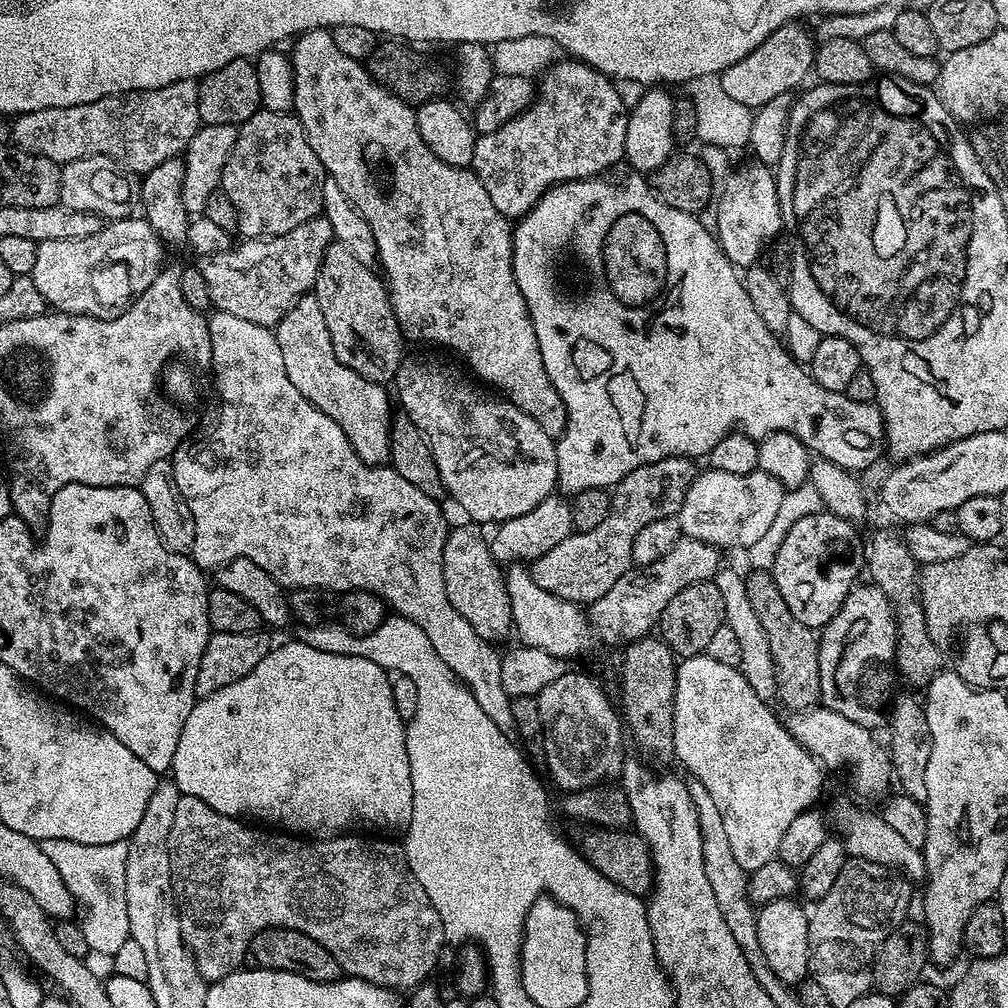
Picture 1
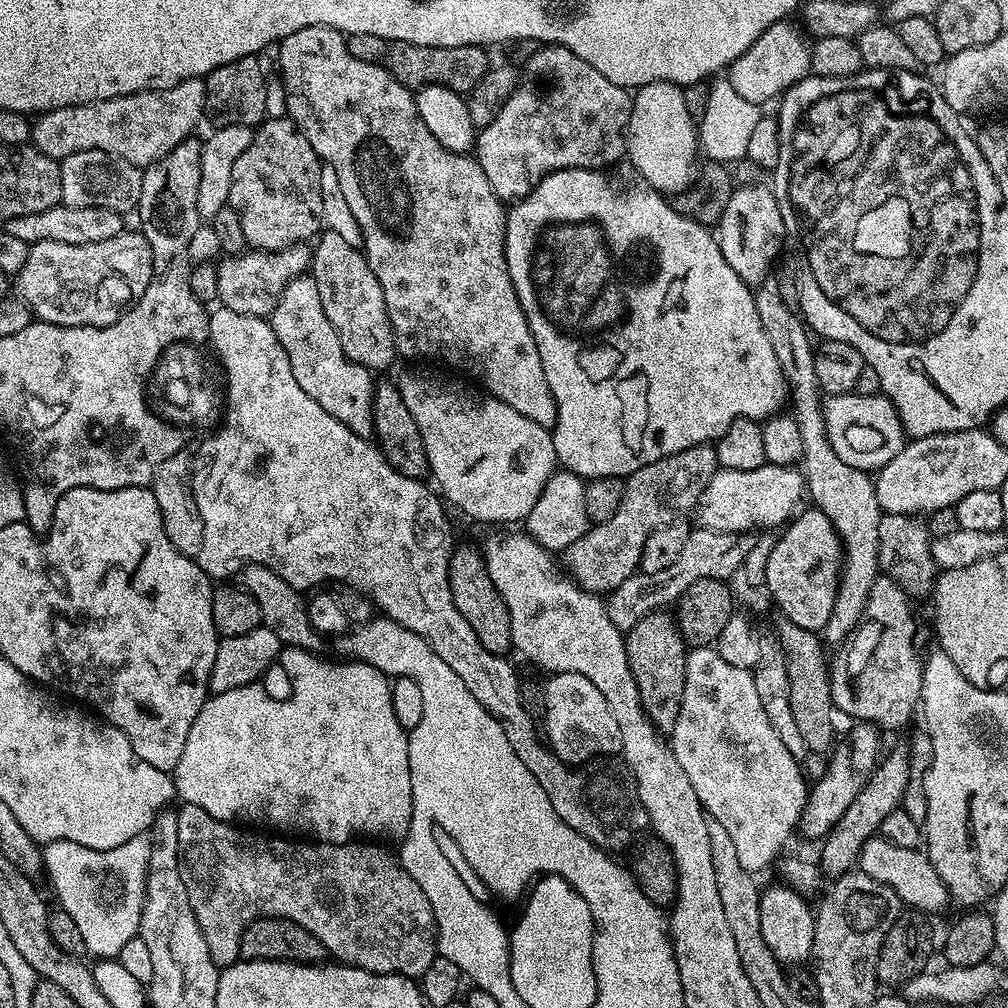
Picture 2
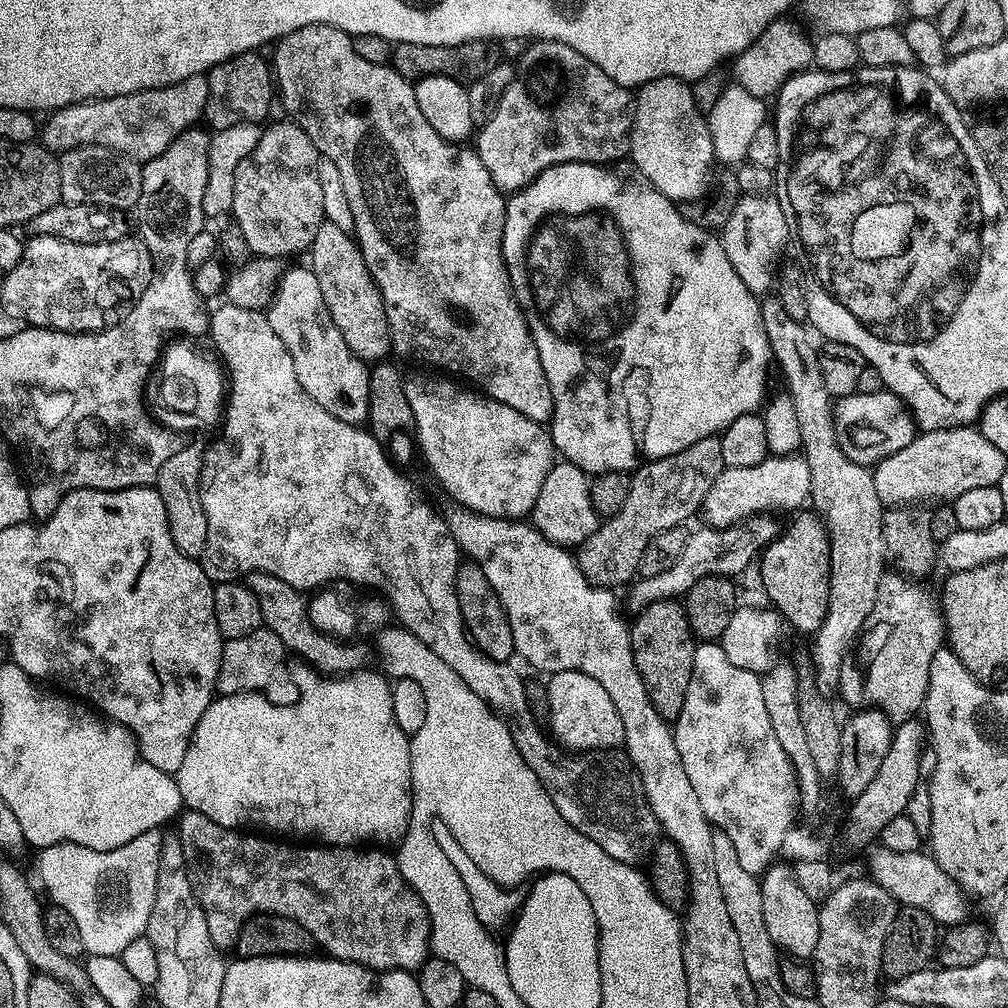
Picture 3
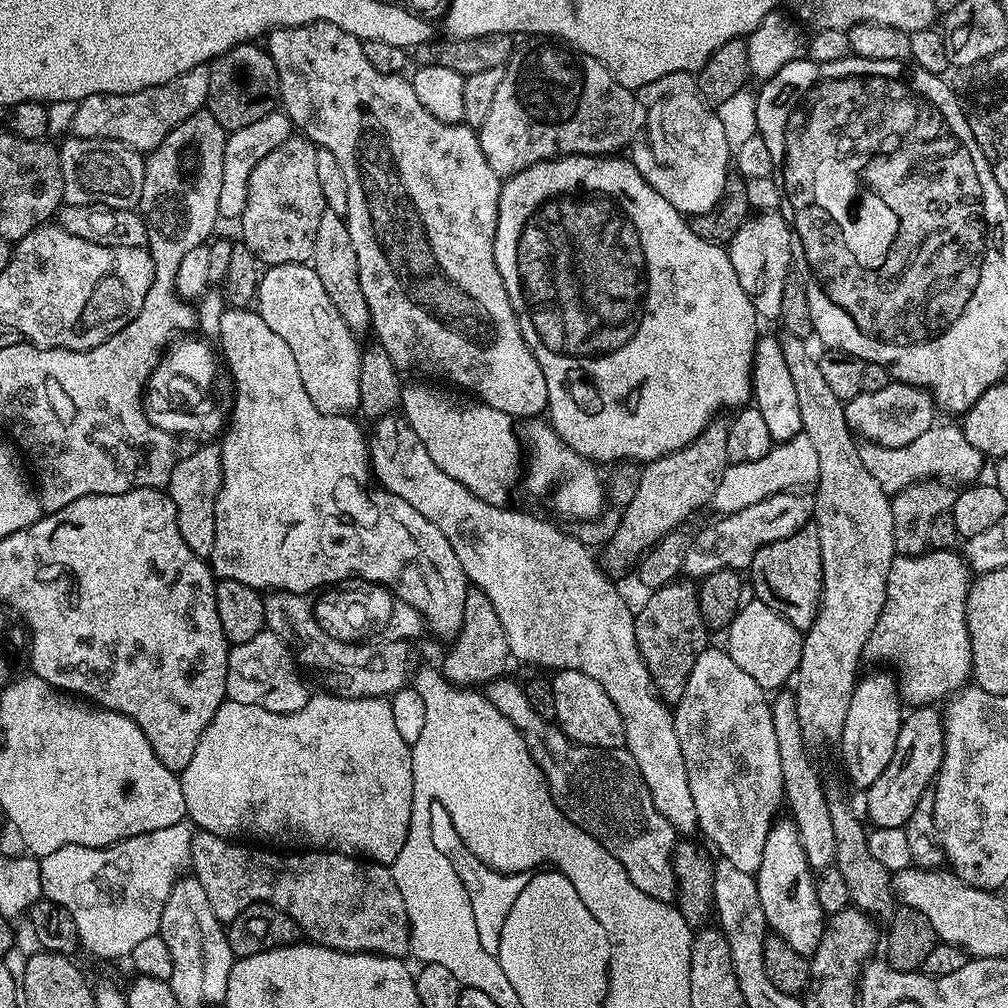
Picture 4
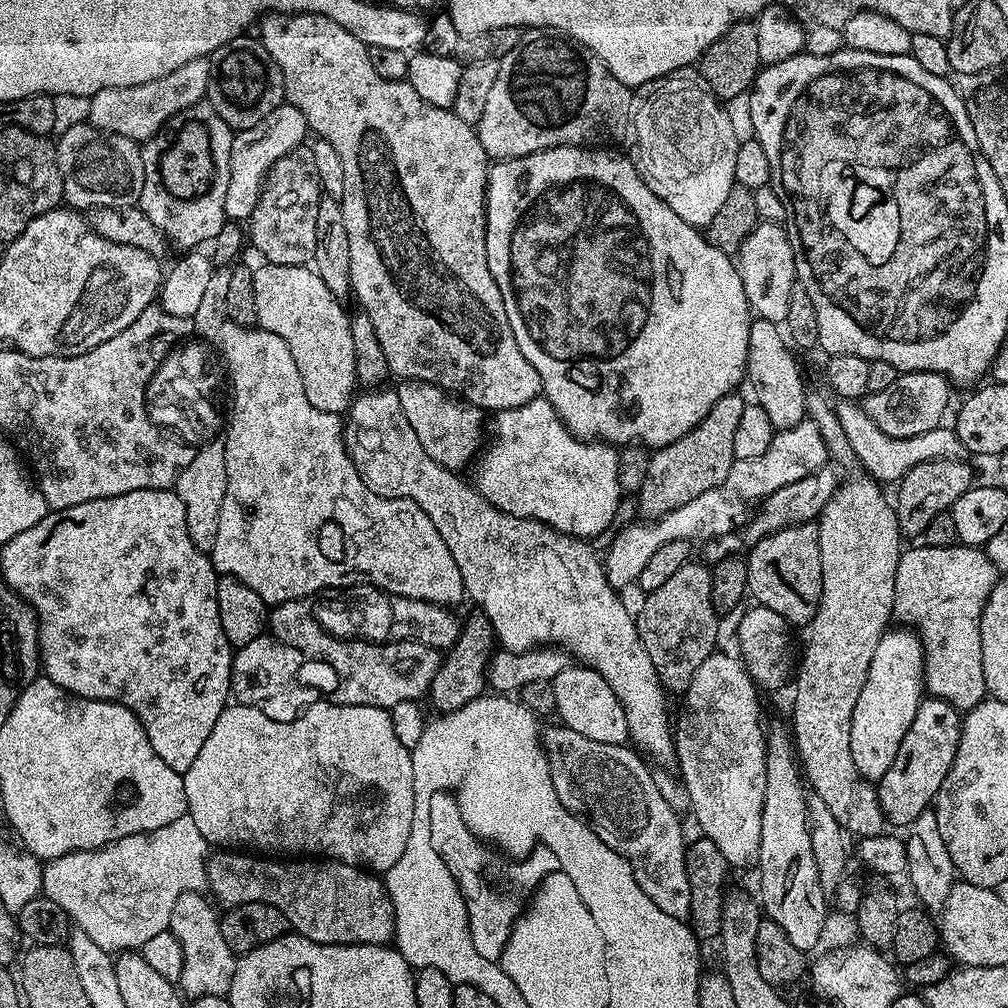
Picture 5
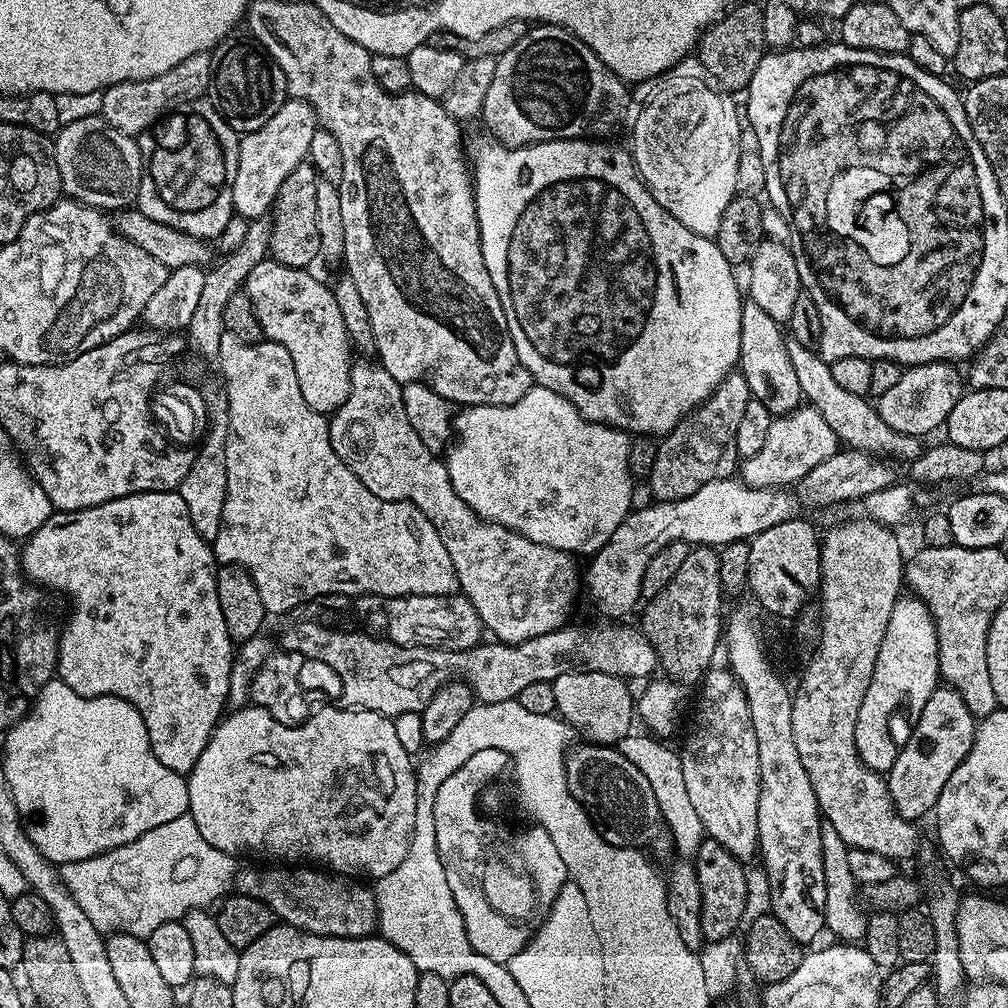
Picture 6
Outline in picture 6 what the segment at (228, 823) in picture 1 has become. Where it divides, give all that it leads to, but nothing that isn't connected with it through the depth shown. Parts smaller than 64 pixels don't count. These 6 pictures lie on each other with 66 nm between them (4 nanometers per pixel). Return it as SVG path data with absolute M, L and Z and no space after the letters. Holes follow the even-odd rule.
M312 866L284 867L288 868L241 871L234 880L235 891L239 895L261 900L272 908L283 923L310 934L362 938L377 931L376 894L367 883L328 870L317 870Z

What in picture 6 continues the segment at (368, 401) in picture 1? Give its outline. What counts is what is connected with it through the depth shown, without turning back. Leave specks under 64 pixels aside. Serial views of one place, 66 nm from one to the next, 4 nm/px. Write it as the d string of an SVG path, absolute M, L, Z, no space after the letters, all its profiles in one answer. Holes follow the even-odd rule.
M265 258L250 270L244 281L243 291L258 314L258 322L265 337L276 344L284 344L286 350L290 350L290 362L294 362L294 374L298 374L298 386L302 390L302 398L306 398L306 403L310 405L310 410L331 414L340 409L342 402L346 402L350 394L354 348L349 341L346 326L343 325L342 313L338 310L333 289L310 273L312 272L303 268L280 264L273 258Z

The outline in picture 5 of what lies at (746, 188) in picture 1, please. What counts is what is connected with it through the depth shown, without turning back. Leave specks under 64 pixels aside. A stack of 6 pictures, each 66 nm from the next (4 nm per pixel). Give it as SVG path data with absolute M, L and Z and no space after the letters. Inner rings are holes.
M757 223L746 242L742 242L738 253L738 267L749 309L761 320L783 325L786 306L790 306L790 290L798 283L798 269L787 227L783 223Z

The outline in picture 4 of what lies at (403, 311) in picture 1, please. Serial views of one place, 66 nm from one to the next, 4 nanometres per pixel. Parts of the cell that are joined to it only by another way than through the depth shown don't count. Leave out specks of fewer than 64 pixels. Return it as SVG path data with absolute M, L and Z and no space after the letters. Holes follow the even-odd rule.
M314 20L311 24L303 24L297 28L274 28L267 33L266 47L278 70L279 103L284 115L312 143L330 150L334 158L338 158L342 174L346 174L346 219L350 242L354 242L354 254L358 254L358 282L362 282L362 294L366 297L366 306L370 306L371 331L376 332L375 339L385 348L394 366L399 370L413 368L416 372L433 372L434 375L449 380L444 381L449 385L457 384L452 386L471 394L484 404L494 406L494 410L502 410L502 414L507 416L539 417L548 407L546 377L542 374L542 366L538 366L538 358L534 358L530 346L526 346L526 338L522 338L518 318L510 306L510 294L506 294L502 274L498 274L498 262L494 262L494 238L498 230L498 198L502 180L494 174L494 170L490 170L490 162L486 162L486 154L482 154L477 129L470 128L463 122L438 122L438 118L434 118L434 114L430 114L430 110L426 110L422 102L418 102L418 94L414 94L411 79L403 75L378 74L378 70L374 70L374 66L366 62L366 54L362 54L361 40L342 30L342 26Z

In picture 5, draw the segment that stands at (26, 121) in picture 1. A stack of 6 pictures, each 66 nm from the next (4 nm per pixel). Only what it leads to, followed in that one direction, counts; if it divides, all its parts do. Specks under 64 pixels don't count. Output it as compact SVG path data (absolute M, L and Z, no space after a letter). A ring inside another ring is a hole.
M210 59L191 60L186 66L178 66L178 70L142 86L98 90L98 94L90 97L87 123L103 132L143 142L159 132L174 114L201 103L207 97L209 86Z

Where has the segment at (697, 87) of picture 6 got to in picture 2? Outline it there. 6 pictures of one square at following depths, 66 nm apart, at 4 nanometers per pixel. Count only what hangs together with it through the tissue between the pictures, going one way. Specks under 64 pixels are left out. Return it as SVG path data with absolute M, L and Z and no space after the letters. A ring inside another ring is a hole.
M663 80L635 89L628 123L626 160L636 167L635 175L639 179L661 194L685 192L697 179L696 151L699 153L701 148L698 124L687 109L681 85Z

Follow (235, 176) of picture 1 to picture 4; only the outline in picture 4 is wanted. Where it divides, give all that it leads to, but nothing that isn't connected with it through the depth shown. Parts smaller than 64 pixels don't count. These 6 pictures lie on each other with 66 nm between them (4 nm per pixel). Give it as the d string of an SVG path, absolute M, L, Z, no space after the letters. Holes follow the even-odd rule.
M293 134L251 171L246 210L240 217L240 238L261 265L302 264L312 259L319 219L327 211L318 181L317 150L318 146L309 138Z

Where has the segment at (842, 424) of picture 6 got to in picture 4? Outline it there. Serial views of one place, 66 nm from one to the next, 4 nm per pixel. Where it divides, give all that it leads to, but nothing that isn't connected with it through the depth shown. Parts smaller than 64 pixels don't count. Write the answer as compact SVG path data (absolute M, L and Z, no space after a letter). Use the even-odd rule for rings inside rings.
M937 423L926 434L906 442L906 446L891 448L881 444L860 444L862 466L870 470L878 486L889 494L900 492L906 486L917 484L919 480L942 480L956 486L968 486L981 479L980 471L986 464L986 458L970 442L966 442L963 427L952 424Z

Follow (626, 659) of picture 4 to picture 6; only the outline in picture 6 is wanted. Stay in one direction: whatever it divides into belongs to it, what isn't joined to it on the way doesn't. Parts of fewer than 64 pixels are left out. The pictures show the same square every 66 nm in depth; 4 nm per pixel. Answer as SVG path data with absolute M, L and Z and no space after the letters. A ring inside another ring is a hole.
M360 358L353 363L350 394L340 409L331 413L328 429L334 454L338 454L338 458L350 466L350 470L354 470L370 494L378 494L378 498L383 500L406 500L426 514L434 530L438 530L442 546L446 546L450 553L450 562L454 562L459 591L472 603L474 610L478 610L478 618L489 633L496 635L493 637L499 643L521 644L565 627L567 620L564 619L571 614L576 595L582 592L582 576L576 573L577 561L567 552L542 542L532 542L506 526L482 519L477 512L470 510L470 506L466 506L466 502L462 502L462 498L458 498L450 482L447 463L437 453L430 451L422 438L418 438L414 426L410 426L410 418L406 418L406 406L402 406L402 386L390 378L390 374L386 374L379 362Z

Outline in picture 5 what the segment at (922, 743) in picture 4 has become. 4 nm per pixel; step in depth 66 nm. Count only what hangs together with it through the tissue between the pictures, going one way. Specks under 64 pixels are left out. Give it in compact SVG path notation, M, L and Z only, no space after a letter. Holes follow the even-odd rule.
M925 698L920 701L918 714L914 714L914 722L910 722L906 738L902 738L898 758L894 758L890 770L886 770L876 784L876 793L889 825L907 826L923 811L933 807L938 790L942 782L946 782L946 774L950 774L950 766L956 757L961 723L960 709L948 700Z

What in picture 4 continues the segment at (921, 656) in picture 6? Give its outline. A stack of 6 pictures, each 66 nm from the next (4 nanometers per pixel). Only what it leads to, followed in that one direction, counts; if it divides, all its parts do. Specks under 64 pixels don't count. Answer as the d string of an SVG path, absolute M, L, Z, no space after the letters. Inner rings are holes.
M872 672L857 679L856 689L850 698L850 710L846 710L846 722L842 722L838 741L840 756L853 786L859 790L867 790L882 775L882 770L886 770L890 758L894 758L898 730L906 715L897 677L889 672Z

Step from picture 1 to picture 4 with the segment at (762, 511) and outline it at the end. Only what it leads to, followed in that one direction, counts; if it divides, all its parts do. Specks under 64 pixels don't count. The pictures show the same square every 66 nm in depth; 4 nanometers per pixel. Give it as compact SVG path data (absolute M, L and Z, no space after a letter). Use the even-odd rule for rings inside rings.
M803 434L790 438L784 443L777 443L771 450L770 454L765 454L763 458L758 458L758 462L742 462L741 464L729 464L728 469L722 474L722 482L718 482L716 493L711 498L711 507L717 508L717 513L727 514L746 510L746 506L754 506L754 502L762 502L762 498L770 498L779 492L799 489L800 484L815 485L818 474L818 453L814 450L810 438Z

